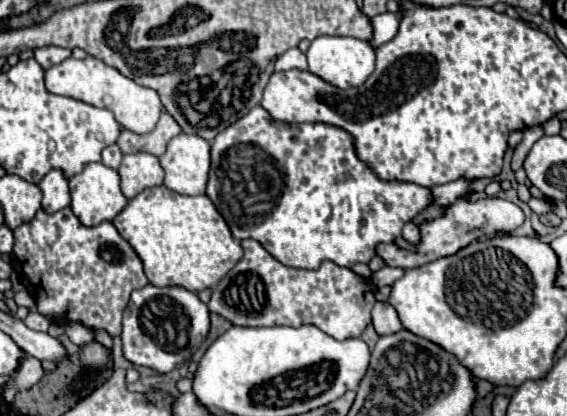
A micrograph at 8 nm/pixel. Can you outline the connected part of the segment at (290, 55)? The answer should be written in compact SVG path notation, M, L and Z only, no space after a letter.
M289 49L275 61L275 71L289 71L289 69L307 71L307 59L299 49Z

